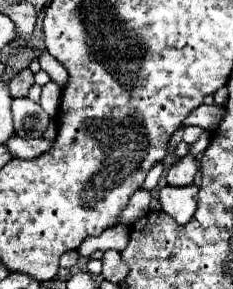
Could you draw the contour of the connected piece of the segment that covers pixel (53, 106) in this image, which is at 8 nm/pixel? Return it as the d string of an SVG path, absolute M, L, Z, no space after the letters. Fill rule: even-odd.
M50 80L50 82L42 88L40 106L50 106L50 110L46 108L46 112L48 112L50 118L54 120L54 118L56 118L56 112L58 112L58 104L60 104L60 86Z

